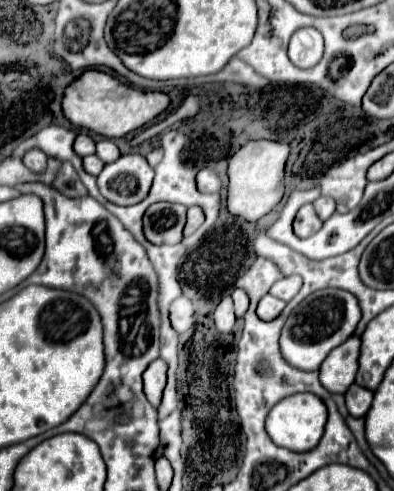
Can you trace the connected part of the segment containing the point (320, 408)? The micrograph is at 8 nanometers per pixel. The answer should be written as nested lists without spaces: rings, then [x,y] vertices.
[[[297,393],[281,399],[267,417],[267,433],[273,443],[291,451],[309,451],[317,447],[327,423],[327,407],[315,393]]]

